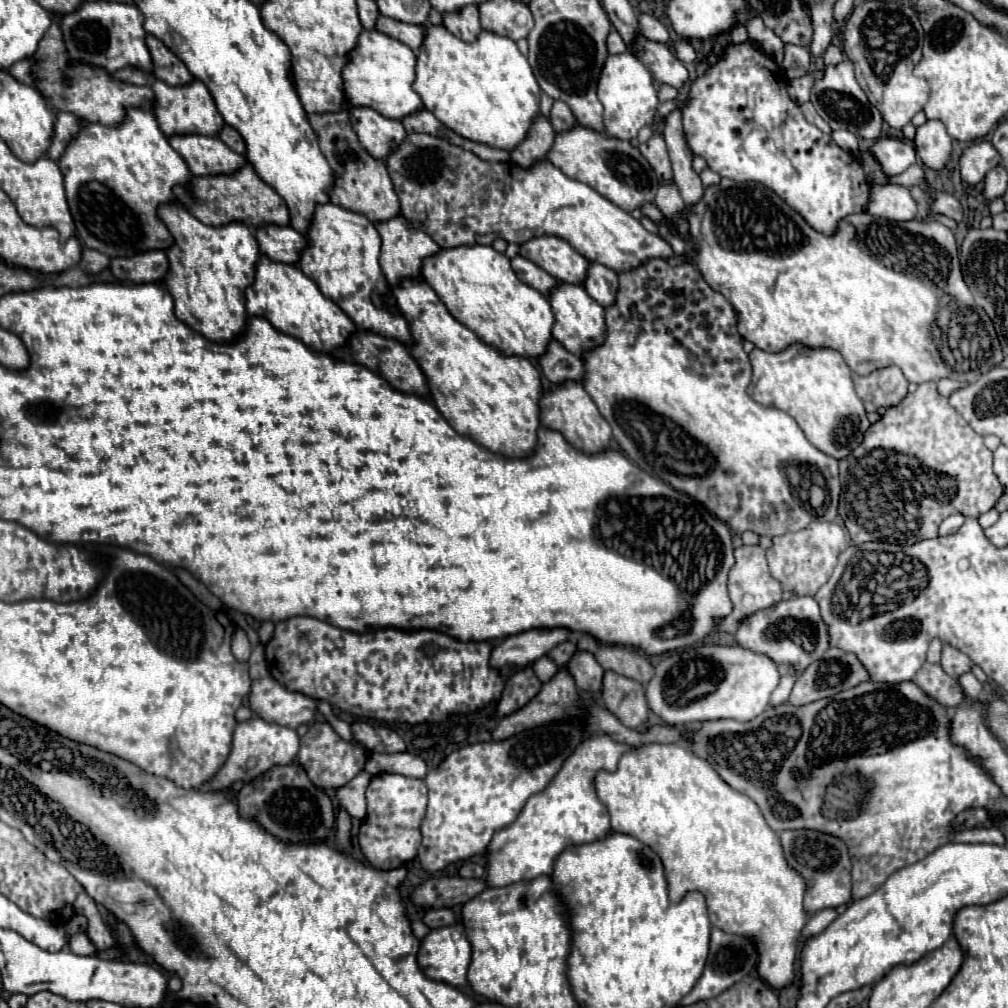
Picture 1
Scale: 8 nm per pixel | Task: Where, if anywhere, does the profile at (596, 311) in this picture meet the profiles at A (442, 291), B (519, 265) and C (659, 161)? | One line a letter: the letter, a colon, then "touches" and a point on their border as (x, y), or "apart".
A: touches (553, 315)
B: touches (550, 288)
C: apart

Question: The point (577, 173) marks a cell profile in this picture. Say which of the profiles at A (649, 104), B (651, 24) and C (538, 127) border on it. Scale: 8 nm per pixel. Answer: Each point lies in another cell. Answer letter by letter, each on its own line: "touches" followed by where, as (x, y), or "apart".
A: touches (616, 136)
B: apart
C: touches (550, 146)

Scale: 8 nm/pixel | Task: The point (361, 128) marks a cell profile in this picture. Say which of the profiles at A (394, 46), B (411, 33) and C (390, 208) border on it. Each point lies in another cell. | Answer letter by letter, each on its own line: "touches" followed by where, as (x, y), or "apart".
A: touches (376, 111)
B: apart
C: touches (359, 139)

